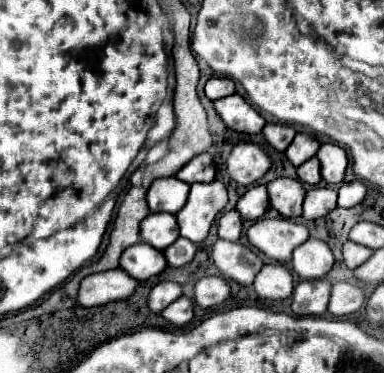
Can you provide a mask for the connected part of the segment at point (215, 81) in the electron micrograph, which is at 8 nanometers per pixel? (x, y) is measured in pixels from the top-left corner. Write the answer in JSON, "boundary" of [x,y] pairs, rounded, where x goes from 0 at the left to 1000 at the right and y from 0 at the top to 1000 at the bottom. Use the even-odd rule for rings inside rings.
{"boundary":[[[555,204],[539,214],[534,225],[534,257],[544,268],[570,268],[570,263],[586,263],[596,252],[612,247],[612,225],[607,214],[596,209],[581,209],[581,204]]]}

